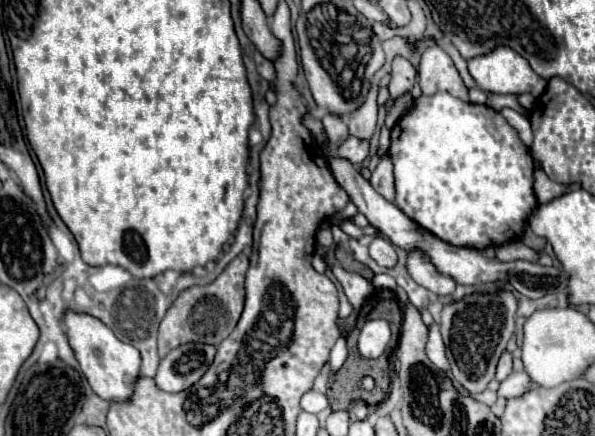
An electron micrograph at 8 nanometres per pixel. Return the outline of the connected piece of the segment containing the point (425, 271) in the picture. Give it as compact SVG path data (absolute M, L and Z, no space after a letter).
M411 251L409 259L407 259L407 271L409 275L423 287L427 287L429 291L433 291L435 295L451 295L455 291L455 281L451 281L451 277L443 277L441 273L437 273L437 269L419 253L419 251Z

